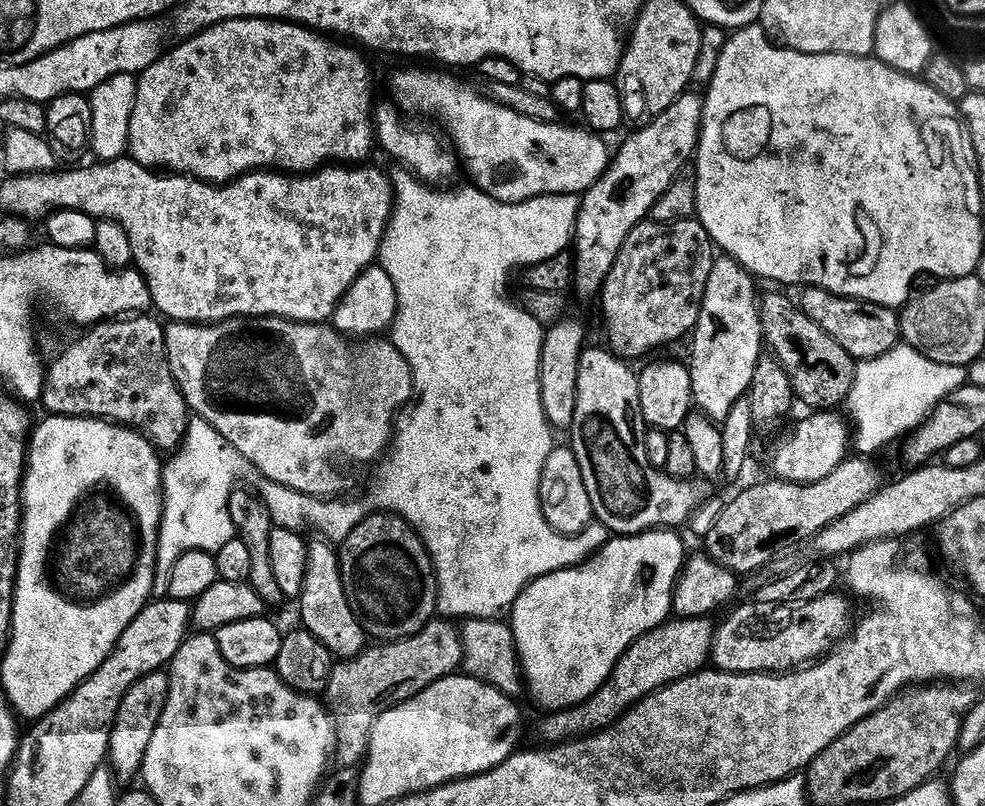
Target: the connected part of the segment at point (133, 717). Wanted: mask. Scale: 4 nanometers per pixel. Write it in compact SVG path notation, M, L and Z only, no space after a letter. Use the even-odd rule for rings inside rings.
M161 670L143 676L132 688L125 693L120 701L119 712L116 715L114 727L109 738L107 759L110 768L117 777L132 780L141 775L146 746L158 726L168 701L168 682L170 676L167 671Z

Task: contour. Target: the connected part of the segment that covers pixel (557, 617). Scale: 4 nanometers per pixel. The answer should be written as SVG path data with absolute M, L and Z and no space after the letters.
M653 529L651 532L644 532L642 535L613 537L601 547L600 551L590 556L582 565L570 568L566 571L554 571L549 575L544 575L529 583L527 587L520 592L519 597L510 609L510 625L512 628L514 643L517 650L517 659L522 671L526 676L528 688L533 698L544 708L544 710L561 711L569 707L576 707L589 699L598 689L605 684L606 680L616 669L616 663L624 656L626 650L646 633L654 629L663 627L667 623L669 616L673 613L673 594L676 589L676 583L679 580L680 573L686 563L684 557L684 544L679 533L671 529Z

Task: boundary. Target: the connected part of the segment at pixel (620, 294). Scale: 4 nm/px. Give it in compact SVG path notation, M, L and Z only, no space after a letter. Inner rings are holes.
M695 218L677 224L639 224L626 238L602 289L604 318L608 322L612 338L611 349L624 358L644 356L663 344L672 344L684 335L687 337L695 329L700 317L702 298L706 282L710 278L713 259L714 245L708 239L704 227Z

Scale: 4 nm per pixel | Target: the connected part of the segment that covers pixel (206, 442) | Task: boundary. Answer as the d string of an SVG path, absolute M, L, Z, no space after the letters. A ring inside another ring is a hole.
M199 418L189 419L184 442L169 460L162 468L164 513L160 515L160 537L156 539L156 566L164 574L184 552L215 554L226 542L237 539L228 503L246 469L244 455L214 426Z

